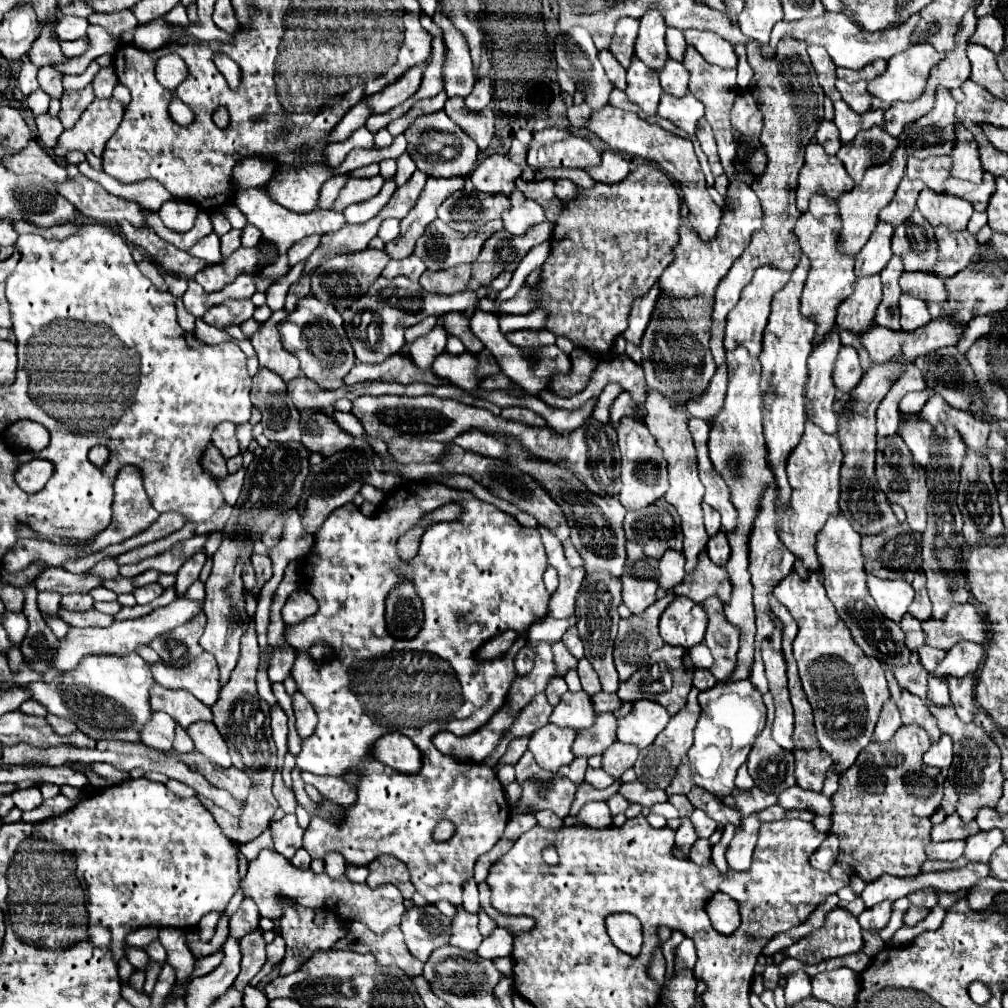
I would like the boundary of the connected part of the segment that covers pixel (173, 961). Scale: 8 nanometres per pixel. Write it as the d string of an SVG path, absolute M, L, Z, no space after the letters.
M160 928L160 942L166 948L166 962L174 966L178 986L174 990L176 996L186 994L186 982L194 970L194 956L186 946L186 932L180 928Z

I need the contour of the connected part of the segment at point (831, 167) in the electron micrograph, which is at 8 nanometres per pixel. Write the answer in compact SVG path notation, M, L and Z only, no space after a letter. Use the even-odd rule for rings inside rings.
M810 142L806 146L806 164L800 170L800 184L796 190L798 210L806 212L814 194L826 194L826 198L838 200L852 188L854 180L846 174L842 162L838 162L836 156L828 156L818 142Z

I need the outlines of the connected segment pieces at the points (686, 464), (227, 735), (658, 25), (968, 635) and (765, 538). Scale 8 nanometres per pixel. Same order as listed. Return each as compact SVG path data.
M648 390L648 398L646 398L646 416L644 416L644 424L648 426L650 434L658 440L658 444L662 446L664 454L666 454L666 462L668 462L668 476L670 476L670 488L666 492L666 502L670 502L682 520L682 532L684 532L684 558L686 558L686 572L690 574L694 570L694 566L698 564L698 554L706 548L708 542L708 534L704 530L704 522L702 522L702 498L704 498L704 486L698 478L698 468L696 468L696 448L692 444L692 436L688 430L688 412L678 406L672 408L668 404L668 400L656 392L656 390Z
M246 630L246 634L242 636L240 658L230 676L230 682L222 688L218 702L210 708L214 714L214 724L220 730L220 734L226 740L228 750L232 754L232 764L240 770L246 770L246 774L250 774L250 780L252 780L250 796L246 800L244 814L242 814L244 818L240 822L230 824L228 812L224 812L222 808L216 808L208 800L202 800L212 810L222 832L236 844L246 844L246 842L254 840L256 836L260 836L268 828L268 824L278 808L278 802L272 794L272 776L276 770L276 746L274 746L272 730L270 730L268 704L266 704L266 700L262 700L258 696L258 690L256 690L258 658L260 658L260 648L258 648L258 640L256 640L256 630Z
M648 10L640 20L640 34L634 44L634 54L654 70L660 70L668 60L664 34L666 24L662 22L662 14L658 14L658 10Z
M970 602L954 606L954 610L950 610L950 614L942 618L942 622L938 622L936 618L928 618L926 622L922 622L922 630L924 642L942 650L952 648L960 640L982 644L986 638L986 626L978 614L976 604Z
M766 490L764 496L762 496L762 506L760 506L760 512L756 516L756 522L754 522L754 530L750 534L750 574L752 574L752 586L754 586L754 608L756 608L756 650L754 650L754 670L752 670L752 676L750 676L750 682L754 682L754 686L758 686L758 690L762 694L768 692L768 680L764 676L764 664L762 664L762 658L760 658L760 644L762 640L770 638L770 634L774 632L774 622L770 618L770 604L768 604L768 594L772 592L772 588L782 580L786 578L786 574L792 572L792 566L794 566L794 554L790 554L790 550L786 550L786 546L780 542L780 538L776 536L776 528L774 528L774 520L776 520L776 490Z

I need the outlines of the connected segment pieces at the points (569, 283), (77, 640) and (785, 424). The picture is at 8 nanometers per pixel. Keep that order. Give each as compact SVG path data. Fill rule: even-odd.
M652 164L638 166L620 184L594 184L590 190L580 188L558 214L558 222L554 224L550 238L546 268L542 264L536 284L524 284L514 298L504 300L498 306L484 297L477 308L492 313L502 310L508 314L528 314L534 308L542 308L546 312L546 330L556 336L570 338L576 348L590 350L594 354L606 354L612 350L614 338L626 330L634 298L648 294L648 290L660 280L662 272L674 262L680 226L680 194L672 180ZM536 288L542 292L540 298L534 294Z
M176 598L168 606L156 608L154 612L136 618L136 620L124 620L124 622L112 622L108 628L70 628L64 638L58 640L58 650L54 650L54 658L50 660L50 666L58 672L68 672L78 666L78 662L86 654L126 654L134 652L138 644L150 644L156 636L164 634L166 630L174 630L176 626L188 622L194 618L202 608L202 602L188 600L188 598Z
M802 256L802 262L792 272L790 282L780 292L774 294L772 314L764 332L764 350L760 354L762 394L766 394L770 386L774 386L774 396L776 396L770 410L764 412L764 438L768 444L768 460L770 460L770 466L774 468L776 484L780 488L780 494L778 494L780 506L790 506L792 488L786 478L786 458L790 456L790 450L798 446L806 424L806 412L804 412L804 388L808 380L806 360L812 350L812 338L814 338L816 326L814 322L810 322L810 318L804 318L800 314L800 294L802 294L809 267L810 260Z

